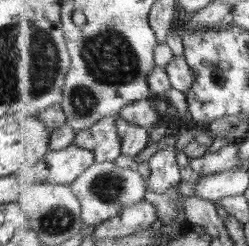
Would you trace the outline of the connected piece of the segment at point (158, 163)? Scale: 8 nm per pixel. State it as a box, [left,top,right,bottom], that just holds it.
[147,146,181,193]

